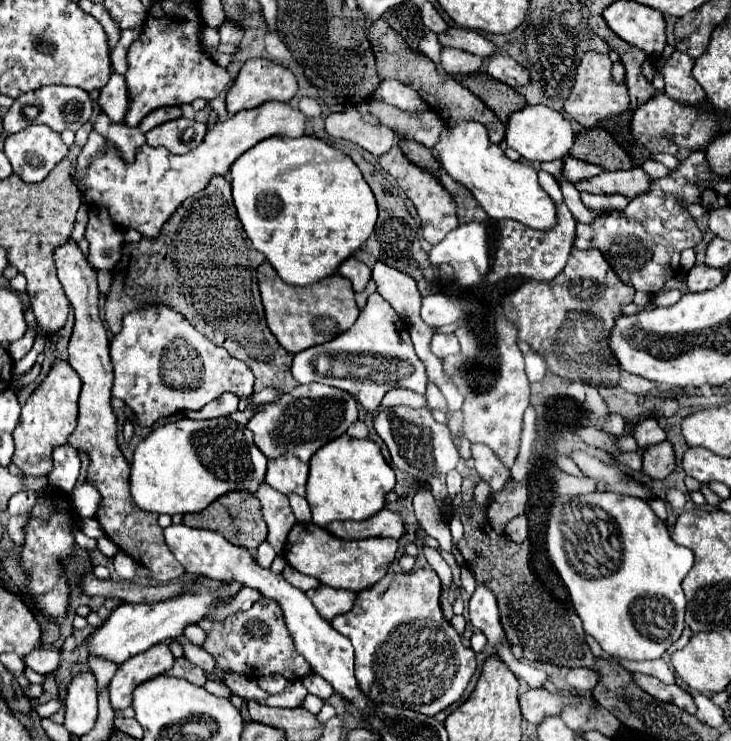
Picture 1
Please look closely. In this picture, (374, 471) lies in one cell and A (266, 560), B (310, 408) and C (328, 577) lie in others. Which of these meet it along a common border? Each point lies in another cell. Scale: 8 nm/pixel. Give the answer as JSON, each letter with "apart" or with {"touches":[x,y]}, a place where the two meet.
{"A":"apart","B":{"touches":[325,444]},"C":{"touches":[317,525]}}

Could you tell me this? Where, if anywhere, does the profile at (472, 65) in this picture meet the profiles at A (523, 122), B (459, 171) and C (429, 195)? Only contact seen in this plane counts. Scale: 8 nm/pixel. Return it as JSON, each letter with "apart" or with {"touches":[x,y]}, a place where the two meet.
{"A":"apart","B":"apart","C":"apart"}

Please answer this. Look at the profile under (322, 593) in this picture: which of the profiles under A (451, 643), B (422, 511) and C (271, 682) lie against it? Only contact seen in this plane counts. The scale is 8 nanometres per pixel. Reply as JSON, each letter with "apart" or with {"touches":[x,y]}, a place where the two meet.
{"A":{"touches":[349,610]},"B":"apart","C":"apart"}

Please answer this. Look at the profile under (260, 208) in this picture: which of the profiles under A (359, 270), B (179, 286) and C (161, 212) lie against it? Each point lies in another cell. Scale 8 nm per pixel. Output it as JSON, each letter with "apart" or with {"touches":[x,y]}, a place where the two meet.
{"A":{"touches":[343,260]},"B":{"touches":[241,222]},"C":{"touches":[262,141]}}

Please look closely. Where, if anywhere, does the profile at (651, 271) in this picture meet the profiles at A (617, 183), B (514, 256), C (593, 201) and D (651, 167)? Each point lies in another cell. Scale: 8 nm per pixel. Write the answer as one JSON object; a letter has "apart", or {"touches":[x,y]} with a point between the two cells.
{"A":{"touches":[644,191]},"B":{"touches":[575,235]},"C":{"touches":[623,208]},"D":{"touches":[661,176]}}

